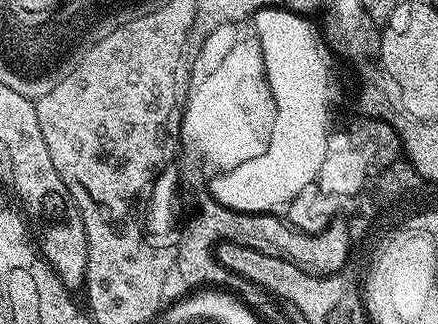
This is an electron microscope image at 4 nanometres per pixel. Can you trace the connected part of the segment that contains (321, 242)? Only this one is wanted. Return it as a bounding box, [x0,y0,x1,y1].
[185,195,350,293]

